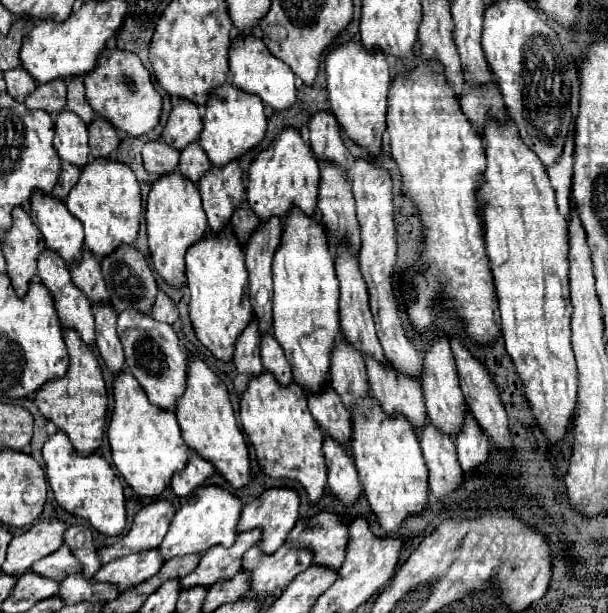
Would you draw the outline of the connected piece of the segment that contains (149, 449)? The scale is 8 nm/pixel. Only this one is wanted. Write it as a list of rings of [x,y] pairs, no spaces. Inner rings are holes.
[[[125,368],[115,376],[113,384],[113,412],[107,428],[107,438],[113,452],[113,462],[127,484],[139,494],[155,498],[169,484],[171,476],[181,470],[189,460],[189,448],[181,436],[177,418],[171,410],[157,408],[151,404],[137,384],[135,376]]]

